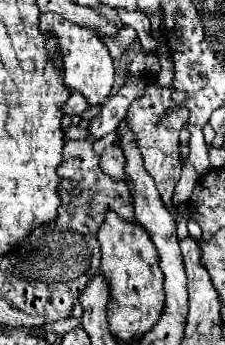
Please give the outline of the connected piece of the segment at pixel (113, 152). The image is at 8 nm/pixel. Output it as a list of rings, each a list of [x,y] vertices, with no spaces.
[[[106,146],[100,154],[100,168],[104,174],[112,176],[112,178],[122,178],[126,182],[126,174],[122,174],[122,166],[124,166],[124,158],[122,158],[122,150],[118,150],[116,146]]]

